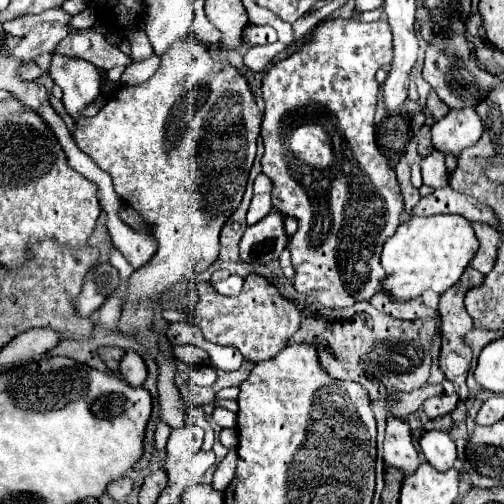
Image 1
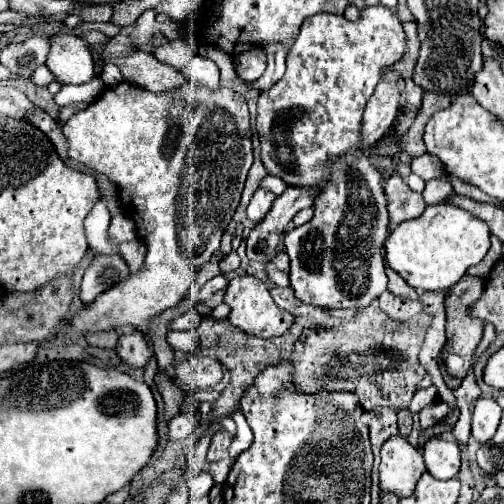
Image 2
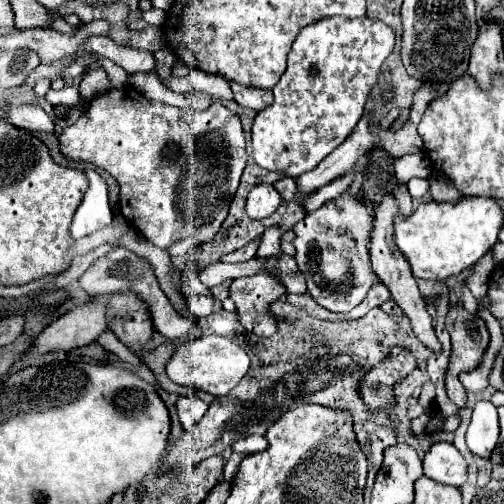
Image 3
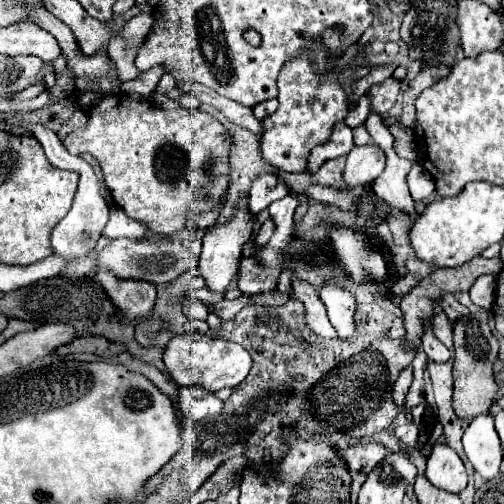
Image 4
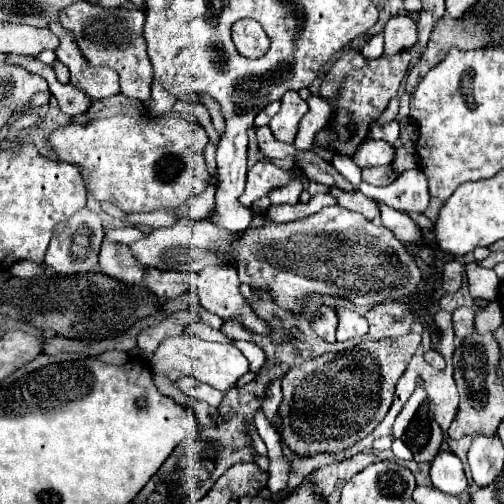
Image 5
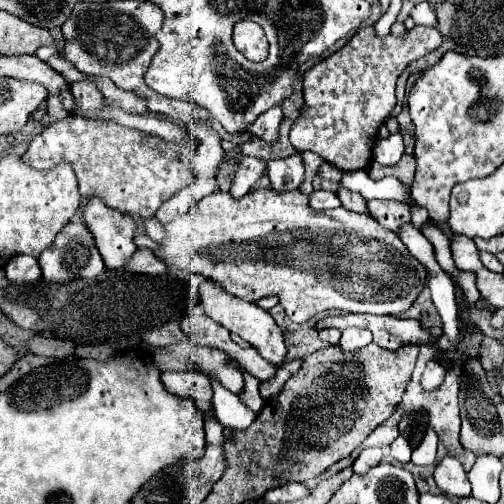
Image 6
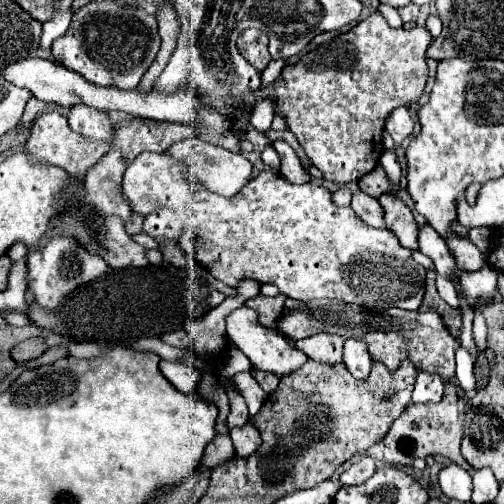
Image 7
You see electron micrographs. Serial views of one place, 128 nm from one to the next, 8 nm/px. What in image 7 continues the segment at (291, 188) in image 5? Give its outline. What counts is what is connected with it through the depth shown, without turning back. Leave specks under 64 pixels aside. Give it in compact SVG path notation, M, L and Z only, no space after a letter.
M268 146L264 152L262 152L262 160L264 160L264 164L266 166L270 166L270 168L274 168L274 170L278 170L280 172L280 156L272 150L272 146Z

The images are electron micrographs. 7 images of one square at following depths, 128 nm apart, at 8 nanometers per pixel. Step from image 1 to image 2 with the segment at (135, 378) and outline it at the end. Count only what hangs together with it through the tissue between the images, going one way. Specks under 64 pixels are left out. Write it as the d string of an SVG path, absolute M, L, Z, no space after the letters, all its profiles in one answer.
M134 332L130 336L120 336L116 352L124 364L128 364L136 370L142 370L148 364L148 360L152 358L152 348L148 346L142 332Z

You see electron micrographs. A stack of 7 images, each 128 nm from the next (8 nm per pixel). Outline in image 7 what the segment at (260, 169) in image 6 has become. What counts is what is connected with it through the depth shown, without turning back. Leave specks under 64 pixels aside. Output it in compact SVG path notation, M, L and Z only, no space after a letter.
M182 138L168 148L168 154L186 162L186 166L188 166L186 176L188 176L190 182L202 182L210 192L226 196L226 198L236 196L252 178L252 168L254 166L252 166L250 160L246 160L242 154L230 152L222 146L204 142L200 138Z

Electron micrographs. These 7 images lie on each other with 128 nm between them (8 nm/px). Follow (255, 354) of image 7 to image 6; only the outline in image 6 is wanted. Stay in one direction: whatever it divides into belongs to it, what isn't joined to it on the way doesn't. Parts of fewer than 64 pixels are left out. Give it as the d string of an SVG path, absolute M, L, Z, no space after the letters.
M204 280L198 286L198 294L200 294L200 304L202 304L206 316L210 316L218 324L222 324L226 330L230 330L230 332L238 334L240 338L244 338L246 342L250 342L258 350L258 354L262 358L266 358L270 364L278 364L278 362L284 360L286 346L284 346L282 332L276 326L274 318L266 310L262 310L262 308L254 306L252 302L246 302L246 300L242 300L238 296L232 296L230 292L224 290L222 284L212 282L212 280Z

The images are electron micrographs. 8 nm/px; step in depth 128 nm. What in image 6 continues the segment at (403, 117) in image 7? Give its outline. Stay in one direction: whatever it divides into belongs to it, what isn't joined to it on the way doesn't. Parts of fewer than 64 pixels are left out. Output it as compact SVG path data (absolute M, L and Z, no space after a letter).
M398 132L390 134L384 140L376 140L372 148L372 160L378 164L386 164L386 166L394 166L402 154L404 154L404 144Z

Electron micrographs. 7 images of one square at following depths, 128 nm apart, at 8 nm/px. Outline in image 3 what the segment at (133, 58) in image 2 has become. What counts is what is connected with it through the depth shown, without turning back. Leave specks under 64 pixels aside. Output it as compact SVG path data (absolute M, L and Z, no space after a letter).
M166 76L164 78L164 84L174 90L174 92L190 92L192 90L192 84L188 78L176 78L176 76Z

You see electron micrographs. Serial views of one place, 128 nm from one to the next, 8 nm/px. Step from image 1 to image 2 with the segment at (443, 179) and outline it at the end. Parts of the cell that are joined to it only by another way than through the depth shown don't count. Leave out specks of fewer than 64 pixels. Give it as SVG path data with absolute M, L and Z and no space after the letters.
M426 152L426 154L422 154L420 158L414 158L414 160L412 160L412 172L418 174L424 182L428 182L428 180L432 180L432 178L436 178L436 176L446 176L444 166L442 166L442 162L438 160L438 156L434 156L434 154L430 154L430 152Z

